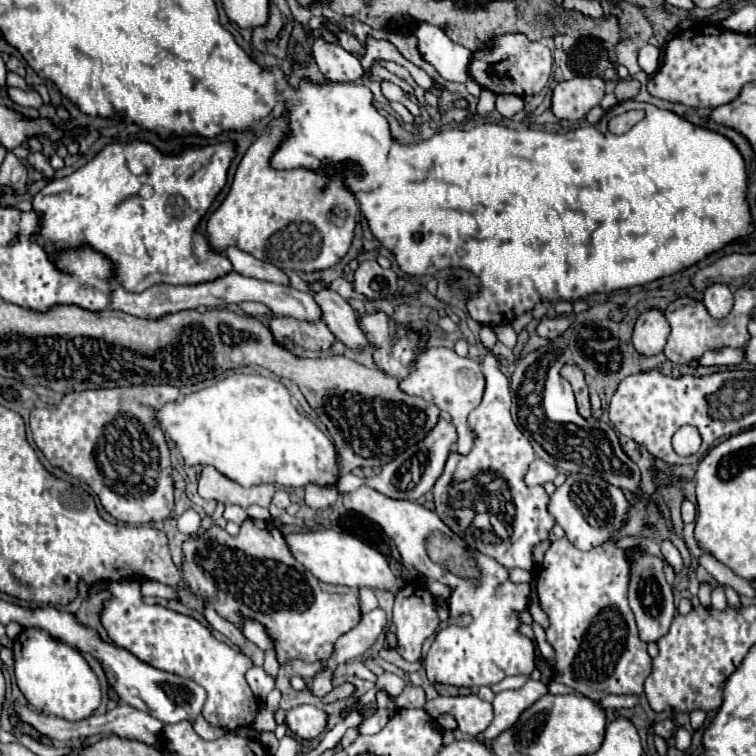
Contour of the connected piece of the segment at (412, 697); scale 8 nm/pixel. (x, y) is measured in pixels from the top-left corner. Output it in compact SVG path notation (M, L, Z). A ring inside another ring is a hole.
M406 686L404 692L400 696L396 696L396 706L398 708L422 708L426 702L424 690L416 688L416 686Z

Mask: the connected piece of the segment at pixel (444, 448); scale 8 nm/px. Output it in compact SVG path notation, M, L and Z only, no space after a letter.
M440 416L438 424L434 426L434 430L422 440L418 442L416 446L408 448L404 454L400 454L398 458L394 458L392 462L388 462L382 472L374 478L368 478L366 484L372 486L374 490L382 492L384 496L390 496L390 498L400 498L400 500L418 500L420 496L424 496L426 492L432 490L434 482L438 480L438 476L442 474L442 468L444 468L444 462L446 462L446 456L448 452L452 450L456 442L456 428L454 424Z

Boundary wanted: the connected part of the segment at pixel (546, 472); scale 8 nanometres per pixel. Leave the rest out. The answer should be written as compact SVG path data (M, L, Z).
M536 458L530 468L528 468L528 474L526 474L526 484L528 486L536 486L536 484L546 484L546 482L552 482L554 478L558 476L558 470L550 464L546 464L544 460Z

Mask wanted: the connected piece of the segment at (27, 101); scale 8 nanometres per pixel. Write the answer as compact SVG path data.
M8 88L8 96L20 106L28 106L28 108L36 108L36 110L44 104L42 96L36 90L24 92L24 90L18 90L18 88Z

